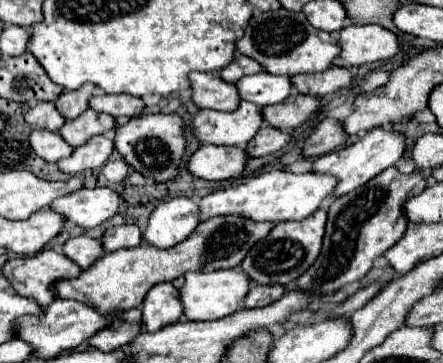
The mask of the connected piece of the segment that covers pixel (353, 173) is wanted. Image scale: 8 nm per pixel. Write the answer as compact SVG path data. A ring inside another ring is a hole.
M381 127L371 129L371 131L365 133L365 137L361 137L353 145L343 147L339 151L333 151L329 155L323 155L323 157L315 159L313 161L313 171L321 171L321 173L329 173L329 175L339 177L337 189L333 193L333 197L339 197L343 193L349 193L349 191L361 187L361 185L365 185L365 181L373 179L375 175L379 175L387 167L395 165L405 153L405 139L407 139L405 133L395 131L395 129L391 129L391 131L385 131Z

